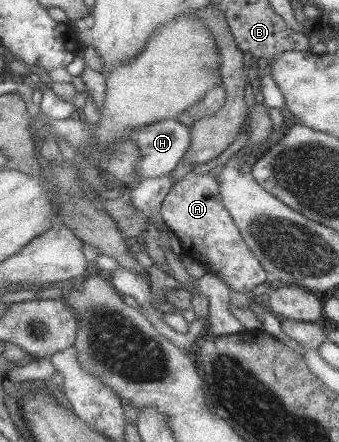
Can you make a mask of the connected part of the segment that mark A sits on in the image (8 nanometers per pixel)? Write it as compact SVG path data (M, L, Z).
M212 172L199 175L186 173L173 183L161 201L161 218L164 225L177 237L182 253L197 262L227 285L231 290L252 297L255 286L271 279L247 248L231 215L221 204L219 187Z

